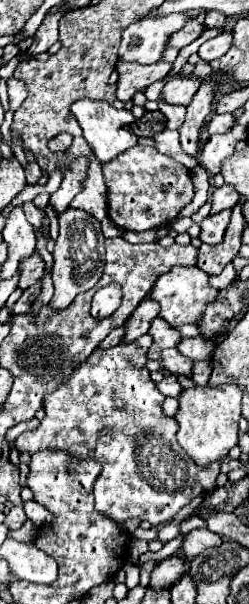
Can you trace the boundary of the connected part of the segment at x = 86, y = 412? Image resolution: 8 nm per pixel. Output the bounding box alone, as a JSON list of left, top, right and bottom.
[16,335,220,525]

